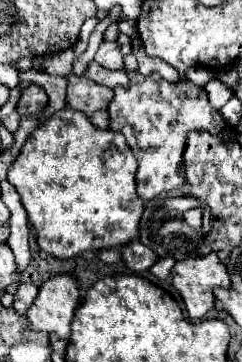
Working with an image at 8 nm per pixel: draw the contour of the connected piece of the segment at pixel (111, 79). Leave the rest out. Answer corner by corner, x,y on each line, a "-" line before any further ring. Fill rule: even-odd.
91,62
85,70
85,78
97,82
97,84
103,84
107,88
115,88
115,86
127,86
129,78
125,74
125,70
105,70
103,66
99,66
97,62

